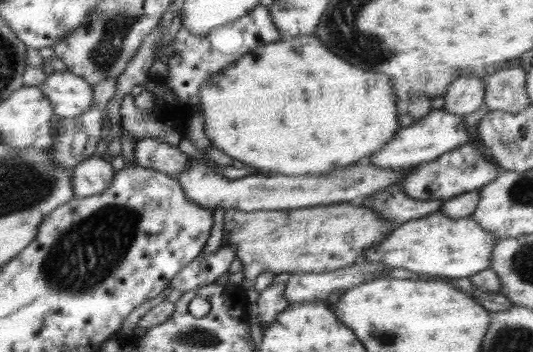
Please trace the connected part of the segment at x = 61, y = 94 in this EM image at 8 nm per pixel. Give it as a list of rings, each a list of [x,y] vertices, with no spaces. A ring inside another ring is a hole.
[[[70,71],[51,74],[40,84],[40,89],[50,99],[55,116],[78,118],[93,107],[93,86]]]

